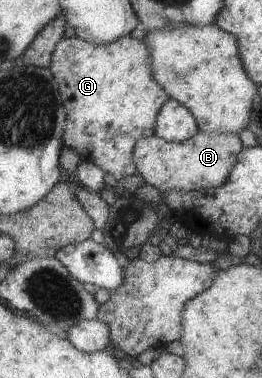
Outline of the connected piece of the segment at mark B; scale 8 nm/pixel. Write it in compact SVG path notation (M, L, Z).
M199 132L184 142L168 142L157 135L141 138L135 147L135 162L139 175L145 182L161 192L179 190L208 190L223 185L239 159L241 149L239 134Z

